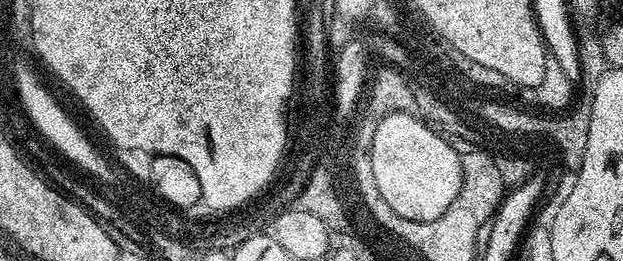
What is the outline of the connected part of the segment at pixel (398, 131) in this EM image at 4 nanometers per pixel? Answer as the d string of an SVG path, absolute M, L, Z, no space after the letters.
M389 113L378 124L371 149L371 172L375 172L376 183L387 204L399 216L407 220L435 220L451 208L451 200L459 196L461 187L461 154L448 146L446 139L438 134L432 125L424 126L420 117L412 114Z

